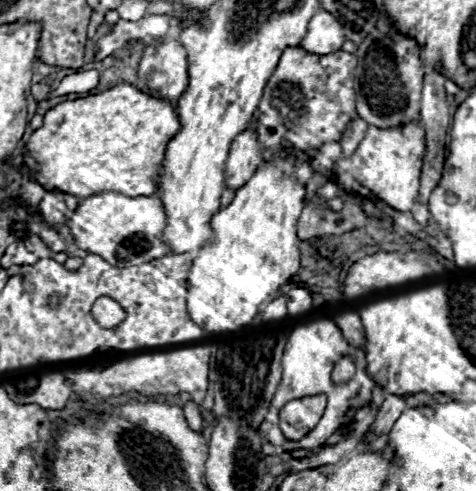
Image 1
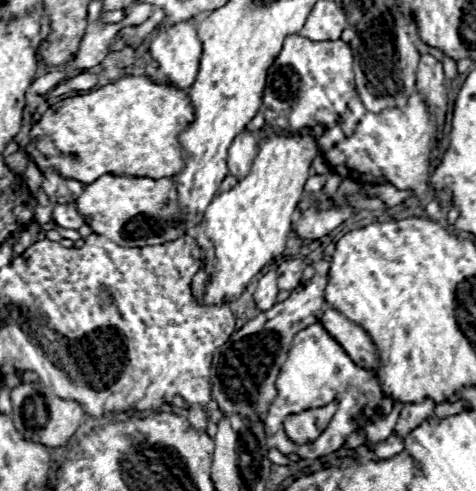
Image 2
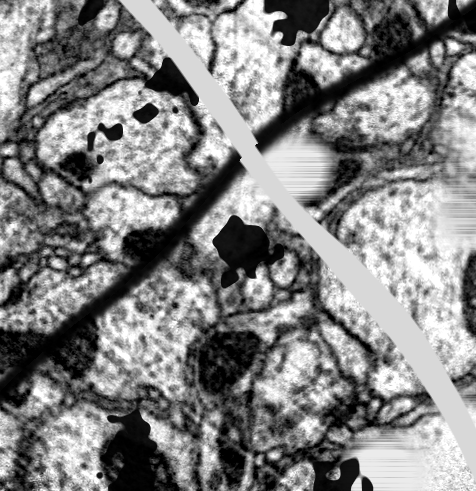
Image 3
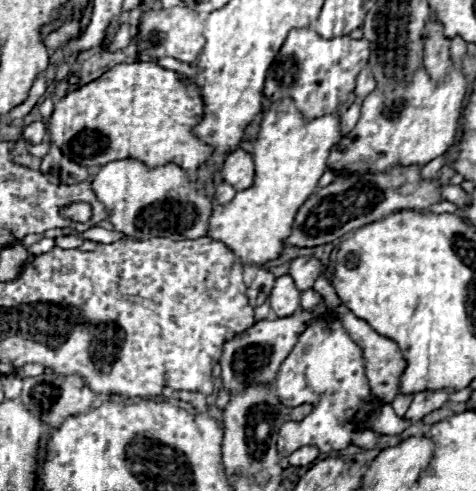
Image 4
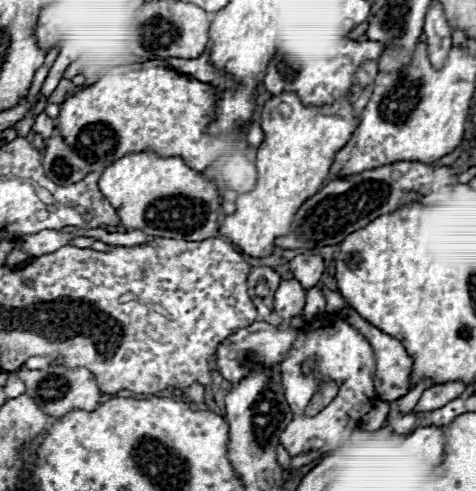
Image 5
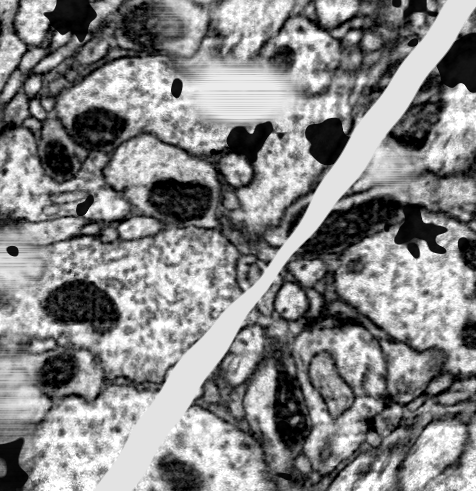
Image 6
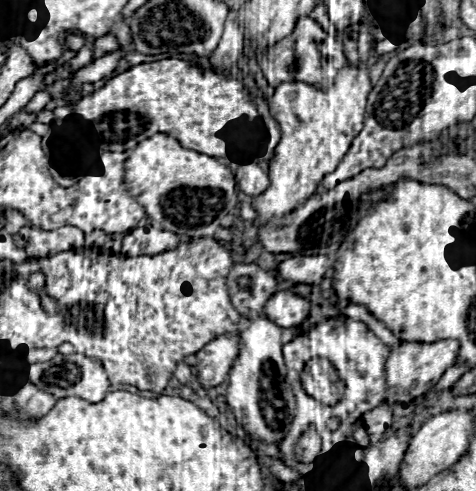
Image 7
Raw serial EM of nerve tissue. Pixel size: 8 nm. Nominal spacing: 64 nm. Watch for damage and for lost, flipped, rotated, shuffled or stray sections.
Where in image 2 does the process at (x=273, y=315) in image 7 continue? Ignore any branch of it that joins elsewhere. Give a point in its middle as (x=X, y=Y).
(x=266, y=292)

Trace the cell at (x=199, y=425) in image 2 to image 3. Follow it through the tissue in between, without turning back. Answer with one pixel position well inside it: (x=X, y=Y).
(x=176, y=415)

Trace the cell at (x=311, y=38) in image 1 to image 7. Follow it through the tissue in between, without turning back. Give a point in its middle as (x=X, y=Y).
(x=345, y=4)

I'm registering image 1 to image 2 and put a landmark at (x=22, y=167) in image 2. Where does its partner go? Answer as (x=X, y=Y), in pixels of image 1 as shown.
(x=26, y=173)

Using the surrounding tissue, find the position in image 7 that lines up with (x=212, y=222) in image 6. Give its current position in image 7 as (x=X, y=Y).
(x=214, y=231)

